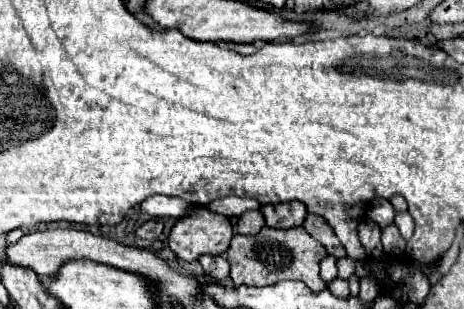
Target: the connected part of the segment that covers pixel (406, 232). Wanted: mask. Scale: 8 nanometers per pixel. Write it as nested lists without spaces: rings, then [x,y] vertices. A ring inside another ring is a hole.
[[[396,213],[396,227],[400,229],[400,235],[408,241],[414,233],[414,221],[412,221],[410,213]]]

